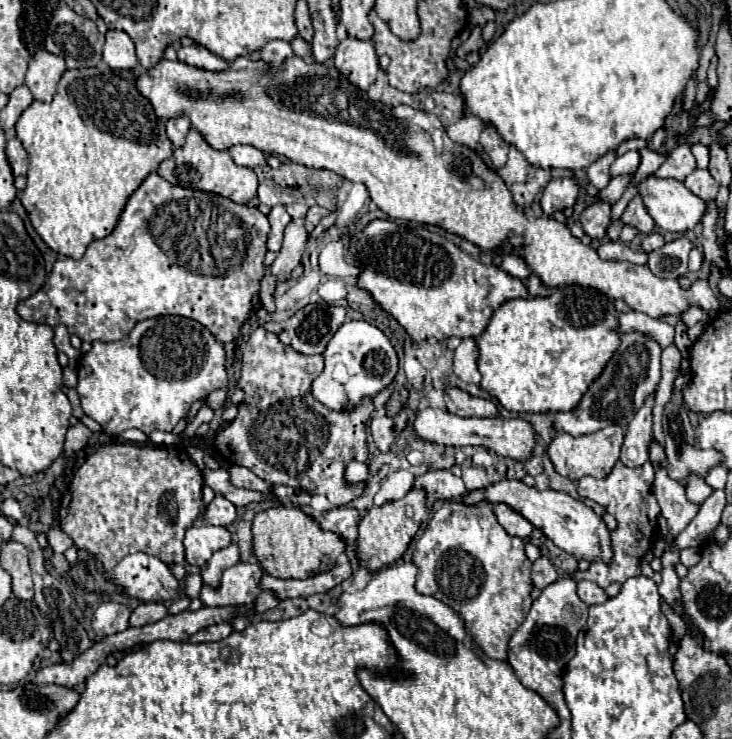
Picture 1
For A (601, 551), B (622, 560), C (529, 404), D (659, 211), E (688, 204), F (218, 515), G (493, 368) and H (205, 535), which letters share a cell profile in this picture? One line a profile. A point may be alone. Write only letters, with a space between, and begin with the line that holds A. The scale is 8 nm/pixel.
A
B
C G
D E
F
H

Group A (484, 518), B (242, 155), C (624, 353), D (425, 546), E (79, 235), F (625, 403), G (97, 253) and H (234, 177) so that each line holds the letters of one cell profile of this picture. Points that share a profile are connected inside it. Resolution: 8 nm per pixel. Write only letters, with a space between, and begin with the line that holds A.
A D
B
C F
E
G
H

